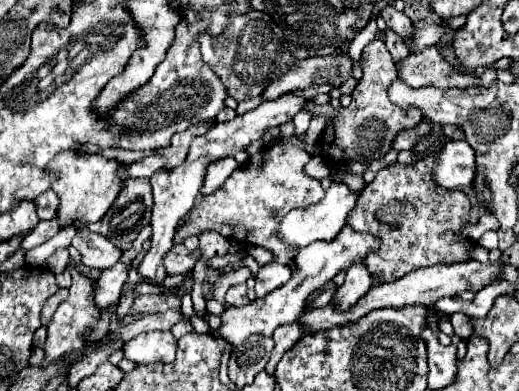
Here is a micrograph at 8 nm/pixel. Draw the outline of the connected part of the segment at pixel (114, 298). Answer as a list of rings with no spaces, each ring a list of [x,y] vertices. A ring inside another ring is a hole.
[[[147,225],[145,229],[141,229],[139,237],[133,241],[133,247],[129,251],[123,253],[123,257],[119,259],[117,265],[113,265],[111,269],[105,269],[101,271],[99,279],[95,281],[95,291],[93,291],[93,301],[99,309],[107,309],[107,307],[113,307],[119,303],[119,297],[121,297],[121,289],[123,289],[123,283],[127,279],[127,271],[129,271],[129,265],[133,263],[133,259],[141,253],[141,245],[145,239],[151,237],[151,227]]]

